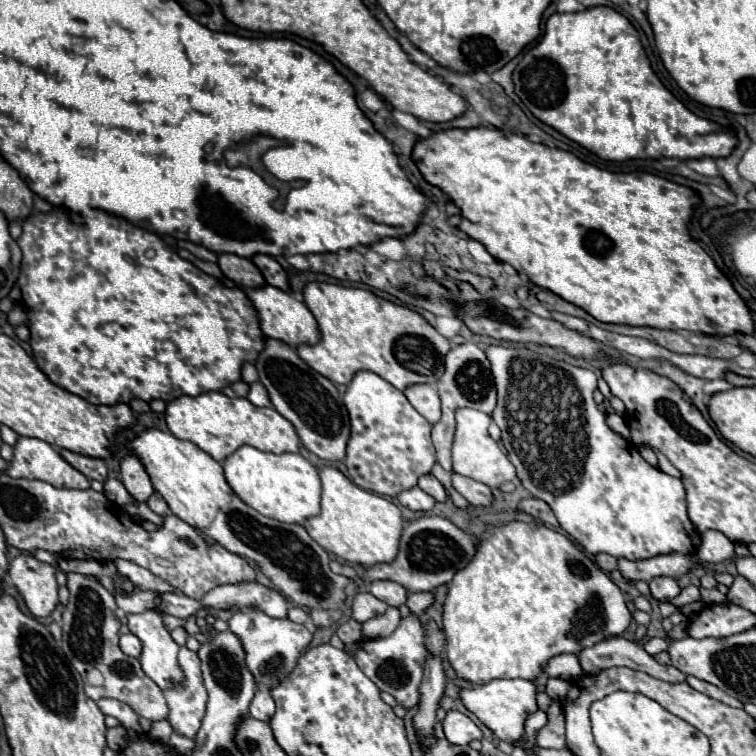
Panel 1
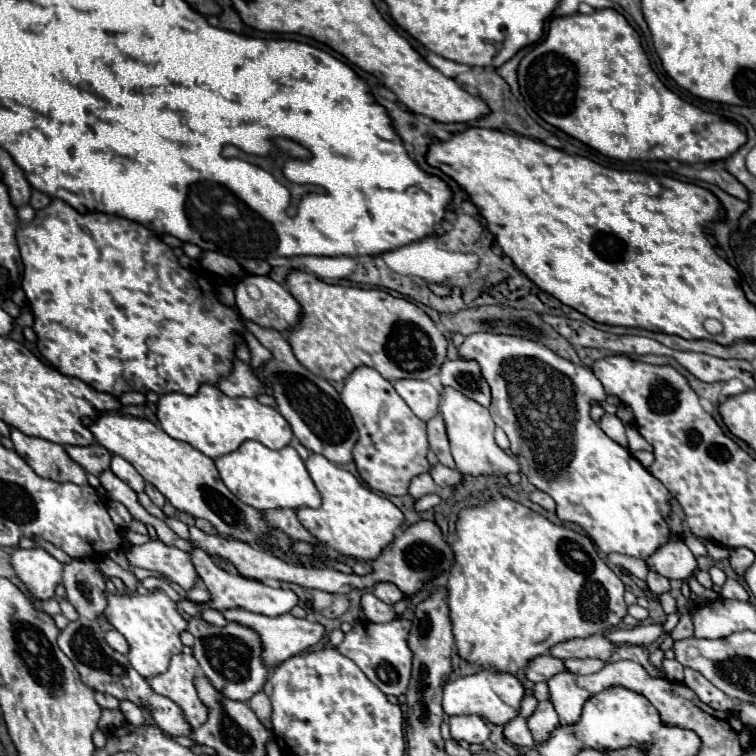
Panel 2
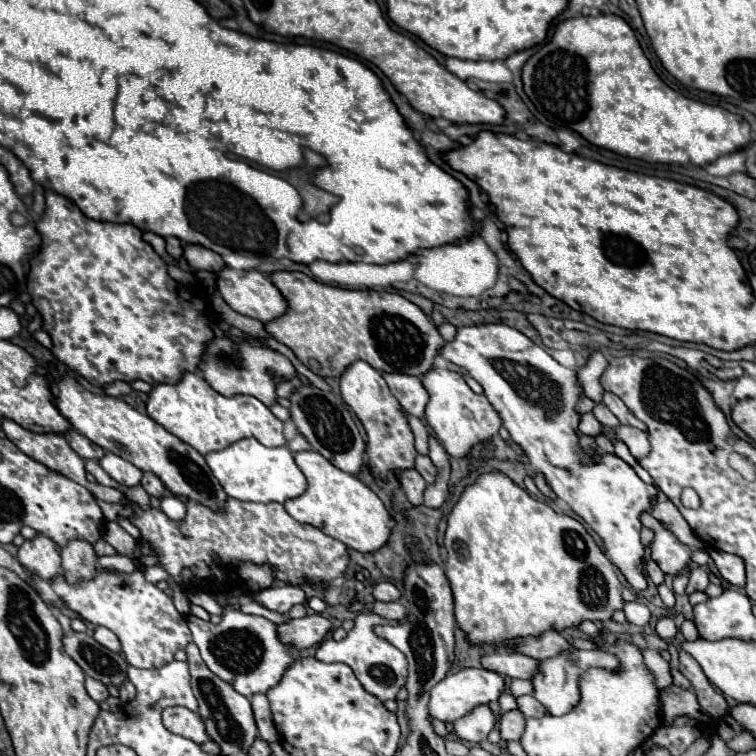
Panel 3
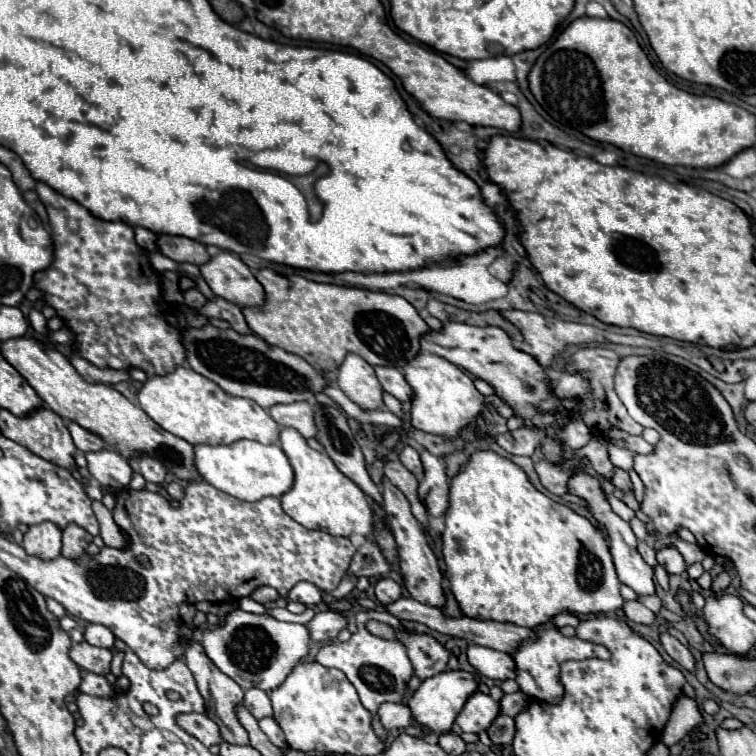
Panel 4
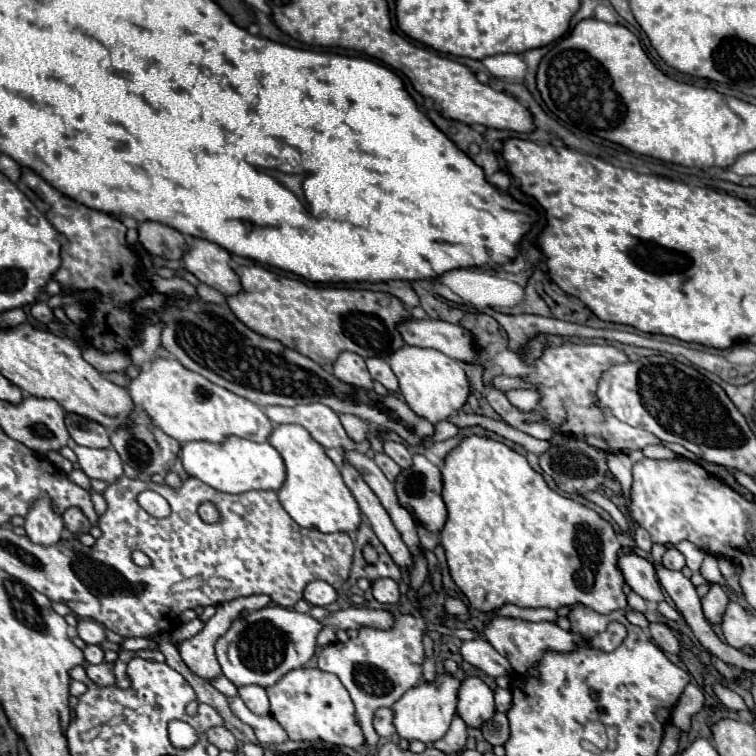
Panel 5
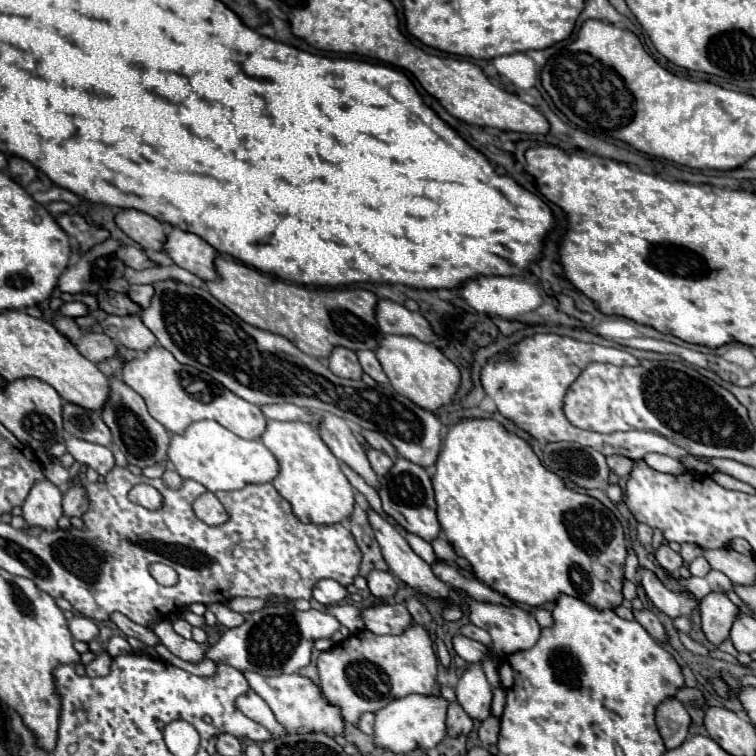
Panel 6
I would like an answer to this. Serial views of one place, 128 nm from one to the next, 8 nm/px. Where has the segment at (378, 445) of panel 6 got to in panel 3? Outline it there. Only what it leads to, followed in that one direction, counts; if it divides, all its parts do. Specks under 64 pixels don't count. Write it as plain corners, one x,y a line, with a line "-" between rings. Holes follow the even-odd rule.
418,454
418,456
416,456
416,462
414,462
414,468
416,468
416,472
418,472
428,484
432,484
432,480
436,480
436,468
434,468
434,464
428,460
428,456

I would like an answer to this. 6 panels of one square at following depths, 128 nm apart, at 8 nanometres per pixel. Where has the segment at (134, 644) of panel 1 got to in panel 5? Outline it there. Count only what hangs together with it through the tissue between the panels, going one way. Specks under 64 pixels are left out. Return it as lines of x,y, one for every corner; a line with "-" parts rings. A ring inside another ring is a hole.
80,620
78,626
78,636
86,642
86,644
102,644
106,640
106,634
104,634
104,628
94,622
94,620

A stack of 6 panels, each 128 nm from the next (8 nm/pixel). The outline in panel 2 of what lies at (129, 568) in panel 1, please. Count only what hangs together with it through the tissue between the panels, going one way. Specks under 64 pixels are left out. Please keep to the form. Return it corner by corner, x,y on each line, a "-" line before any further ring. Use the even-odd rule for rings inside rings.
198,584
196,588
188,590
188,598
196,600
196,602
210,602
210,600
212,600
212,596
210,596
210,592
204,588
204,584

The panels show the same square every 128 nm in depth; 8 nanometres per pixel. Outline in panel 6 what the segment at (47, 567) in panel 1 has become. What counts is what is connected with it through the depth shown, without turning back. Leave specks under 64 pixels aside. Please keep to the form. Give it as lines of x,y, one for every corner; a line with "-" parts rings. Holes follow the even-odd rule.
38,480
30,488
22,504
24,520
28,526
40,526
44,530
58,528
58,518
62,516
62,492
50,480

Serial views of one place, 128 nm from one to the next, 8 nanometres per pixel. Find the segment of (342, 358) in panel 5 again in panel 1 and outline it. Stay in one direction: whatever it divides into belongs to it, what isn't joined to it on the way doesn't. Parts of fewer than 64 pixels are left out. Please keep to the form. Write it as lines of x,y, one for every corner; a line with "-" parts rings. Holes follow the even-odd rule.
356,372
344,394
344,406
350,414
352,434
346,448
346,468
350,480
380,496
398,496
416,486
422,474
428,474
436,462
430,430
432,424
420,416
408,398
390,382
374,372

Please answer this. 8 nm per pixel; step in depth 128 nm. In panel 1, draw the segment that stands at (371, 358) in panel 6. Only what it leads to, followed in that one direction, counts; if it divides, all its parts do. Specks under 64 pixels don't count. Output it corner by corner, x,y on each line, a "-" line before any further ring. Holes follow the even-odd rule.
412,384
412,386
404,388
404,396
430,424
440,420
440,398
438,398
438,392
434,386

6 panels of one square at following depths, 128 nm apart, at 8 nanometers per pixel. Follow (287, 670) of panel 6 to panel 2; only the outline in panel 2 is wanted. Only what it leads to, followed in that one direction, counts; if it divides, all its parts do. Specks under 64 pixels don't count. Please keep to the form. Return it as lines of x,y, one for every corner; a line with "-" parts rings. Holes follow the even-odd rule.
192,618
188,622
188,632
196,638
194,642
194,658
200,664
204,676
212,680
212,684
224,692
224,696
232,700
250,700
256,692
260,692
268,678
268,666
262,660
262,640
256,630
242,626
238,622
228,622
226,626
208,624
202,618

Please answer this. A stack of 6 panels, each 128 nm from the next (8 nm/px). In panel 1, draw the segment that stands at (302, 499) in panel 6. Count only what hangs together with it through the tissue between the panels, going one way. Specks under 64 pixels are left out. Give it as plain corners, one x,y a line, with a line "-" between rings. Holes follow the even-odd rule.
320,466
318,474
322,480
322,510
318,516
304,520
306,532
324,550
346,562
362,566
392,562
396,558
402,532
400,508
388,498
356,486
348,476
332,466

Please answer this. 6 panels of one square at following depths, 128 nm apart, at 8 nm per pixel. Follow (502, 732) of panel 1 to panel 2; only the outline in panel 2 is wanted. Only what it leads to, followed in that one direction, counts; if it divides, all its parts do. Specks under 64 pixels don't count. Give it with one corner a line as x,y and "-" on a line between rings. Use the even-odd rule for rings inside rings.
484,668
476,674
470,676
460,676
444,686
442,694
442,710
448,716
458,716
458,714
478,714
484,720
492,724
506,724
510,718
518,714
520,702
524,698
524,688
518,682
516,676
508,672
496,672
490,668

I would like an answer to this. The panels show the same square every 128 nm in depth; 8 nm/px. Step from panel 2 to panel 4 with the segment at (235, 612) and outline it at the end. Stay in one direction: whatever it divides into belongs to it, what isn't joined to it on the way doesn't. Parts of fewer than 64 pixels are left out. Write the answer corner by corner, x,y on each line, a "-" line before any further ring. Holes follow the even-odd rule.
326,610
318,612
312,622
308,622
308,630
314,642
326,642
326,640
336,640
338,632
348,626
348,618
342,612
336,610

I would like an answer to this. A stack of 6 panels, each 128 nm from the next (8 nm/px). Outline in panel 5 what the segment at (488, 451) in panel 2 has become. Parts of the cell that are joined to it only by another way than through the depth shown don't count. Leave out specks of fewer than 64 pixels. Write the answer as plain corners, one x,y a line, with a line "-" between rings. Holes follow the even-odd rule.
402,346
388,356
388,364
398,378
400,394
404,396
406,404
426,420
442,422
454,410
460,410
466,404
470,384
462,370
462,366
448,358
446,354
434,348
418,348
418,346
-
510,390
508,400
512,400
516,408
536,408
536,392
532,390

